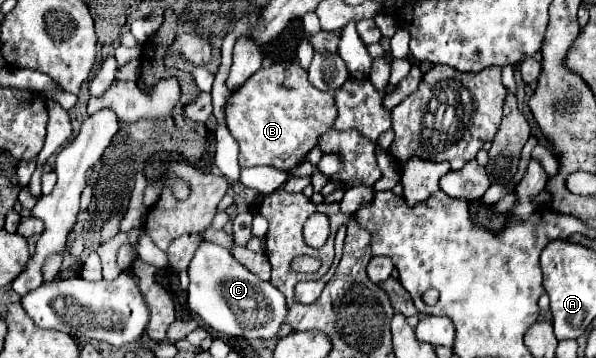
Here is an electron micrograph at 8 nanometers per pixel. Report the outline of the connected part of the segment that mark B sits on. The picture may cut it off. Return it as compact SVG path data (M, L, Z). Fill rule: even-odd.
M277 63L261 67L243 87L231 93L225 105L227 125L239 143L239 165L271 165L291 171L315 147L321 133L333 127L337 107L333 93L319 91L307 79L307 71L297 63Z

